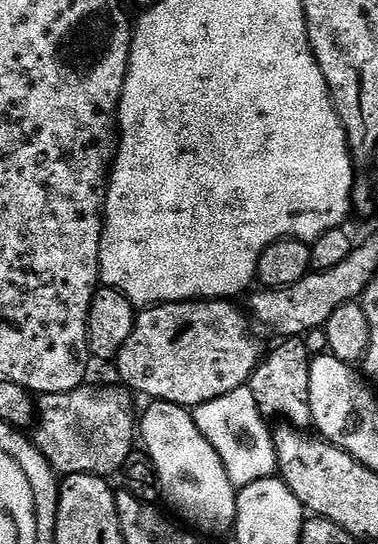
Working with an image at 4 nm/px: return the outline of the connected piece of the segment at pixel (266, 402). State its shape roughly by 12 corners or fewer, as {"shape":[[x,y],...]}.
{"shape":[[290,337],[246,386],[265,419],[313,424],[307,340]]}

